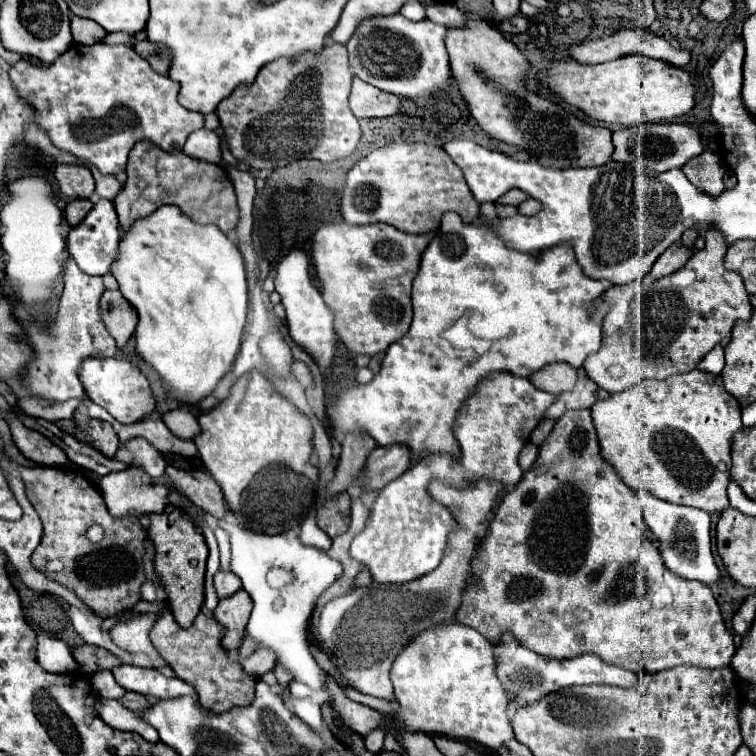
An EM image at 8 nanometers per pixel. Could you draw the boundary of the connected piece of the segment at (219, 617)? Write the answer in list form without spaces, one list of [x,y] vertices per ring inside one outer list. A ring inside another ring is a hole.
[[[239,590],[237,594],[219,600],[213,618],[225,628],[225,634],[221,638],[221,646],[231,652],[237,650],[243,636],[245,636],[245,626],[251,614],[253,602],[249,600],[249,594],[245,590]]]

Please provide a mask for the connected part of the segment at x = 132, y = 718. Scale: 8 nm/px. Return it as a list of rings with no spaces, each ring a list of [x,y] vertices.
[[[97,698],[95,710],[101,716],[101,720],[105,720],[105,724],[109,724],[111,728],[127,730],[127,732],[137,732],[137,734],[141,734],[151,744],[159,742],[157,732],[153,732],[153,728],[149,728],[149,724],[141,724],[141,720],[137,720],[137,714],[127,710],[127,708],[123,708],[117,700]]]

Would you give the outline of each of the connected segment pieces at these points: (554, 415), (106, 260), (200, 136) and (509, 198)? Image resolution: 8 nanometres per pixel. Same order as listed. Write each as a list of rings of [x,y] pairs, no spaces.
[[[587,376],[585,378],[579,378],[577,384],[579,388],[573,388],[569,392],[563,392],[557,396],[557,400],[545,410],[543,418],[551,418],[551,420],[557,420],[561,418],[567,410],[579,410],[579,408],[591,408],[597,400],[603,400],[607,398],[609,394],[599,388],[593,380],[589,380]]]
[[[99,198],[93,204],[91,212],[85,216],[85,220],[69,232],[69,236],[67,236],[67,250],[69,250],[71,258],[77,262],[77,266],[85,274],[89,274],[89,276],[111,274],[111,266],[117,260],[119,240],[121,240],[121,234],[119,234],[117,228],[119,228],[119,222],[117,222],[117,214],[115,214],[113,202],[109,202],[105,198]]]
[[[197,130],[193,132],[185,146],[201,146],[201,160],[203,162],[219,162],[221,152],[219,152],[219,136],[209,130]]]
[[[509,190],[507,194],[503,194],[495,204],[505,204],[505,206],[519,206],[523,200],[527,200],[529,196],[525,196],[521,190]]]

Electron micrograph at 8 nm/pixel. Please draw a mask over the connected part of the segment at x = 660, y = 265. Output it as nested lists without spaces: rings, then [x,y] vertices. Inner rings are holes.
[[[681,242],[669,246],[653,264],[653,268],[649,270],[647,276],[651,276],[653,280],[659,280],[663,276],[669,276],[673,272],[677,272],[679,268],[685,266],[685,262],[689,260],[689,250],[685,246],[681,246]]]

